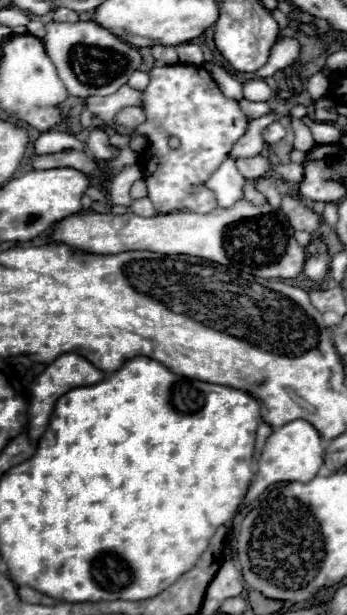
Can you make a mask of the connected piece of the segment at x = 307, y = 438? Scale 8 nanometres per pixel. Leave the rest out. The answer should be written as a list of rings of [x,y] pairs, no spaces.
[[[293,420],[291,424],[285,424],[277,428],[267,444],[265,450],[257,462],[257,476],[255,482],[251,484],[245,504],[251,504],[267,486],[277,484],[277,482],[309,482],[317,476],[319,468],[323,466],[323,456],[325,456],[325,444],[319,436],[319,432],[305,420]]]

